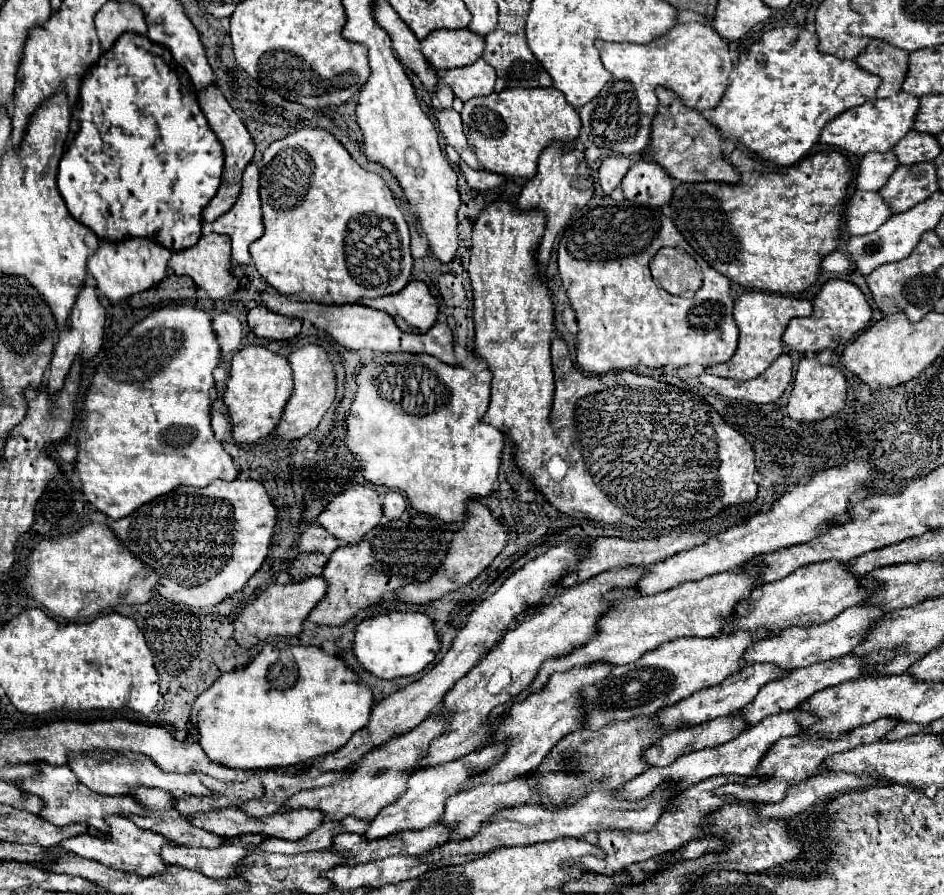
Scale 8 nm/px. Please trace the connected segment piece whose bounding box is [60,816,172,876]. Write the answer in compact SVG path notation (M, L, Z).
M108 816L106 824L108 824L108 832L104 836L80 834L80 836L64 840L60 846L72 854L78 854L78 856L90 858L90 860L98 860L100 864L112 866L116 870L126 870L126 872L134 872L140 876L156 876L156 874L164 872L166 864L164 864L164 860L160 860L160 848L164 848L172 842L166 842L164 836L160 836L156 832L138 828L132 820L128 820L124 816Z

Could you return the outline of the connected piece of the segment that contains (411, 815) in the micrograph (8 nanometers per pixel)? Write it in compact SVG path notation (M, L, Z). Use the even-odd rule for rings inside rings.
M488 744L482 750L470 752L468 756L464 756L460 760L414 772L408 778L406 792L402 796L398 796L394 804L388 804L378 812L378 816L372 820L370 828L364 832L364 838L366 840L380 840L380 836L390 836L390 834L396 834L402 830L422 830L422 828L436 824L444 812L444 800L452 794L458 794L460 786L464 782L476 778L486 768L496 764L504 756L504 752L506 752L506 748L502 744Z

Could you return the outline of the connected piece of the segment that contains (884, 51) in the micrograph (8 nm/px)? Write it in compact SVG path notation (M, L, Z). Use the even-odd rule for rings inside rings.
M872 40L866 50L856 56L856 64L880 76L880 86L876 90L876 98L888 98L902 90L902 80L908 72L908 52L900 52L900 48L892 48L890 44L880 44L880 40Z

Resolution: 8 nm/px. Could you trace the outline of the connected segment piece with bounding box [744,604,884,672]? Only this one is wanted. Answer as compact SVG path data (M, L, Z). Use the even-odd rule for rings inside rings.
M858 604L858 606L846 608L844 612L840 612L840 616L836 616L824 624L814 624L808 628L792 626L792 628L786 628L784 632L780 632L778 636L758 640L752 644L752 648L748 648L744 652L744 660L748 662L748 666L766 662L766 664L774 664L776 668L780 668L784 672L792 672L796 668L812 666L816 662L840 658L840 656L850 654L868 634L868 626L872 626L872 622L876 622L882 616L884 616L884 612L872 610L872 608L868 608L868 604Z

